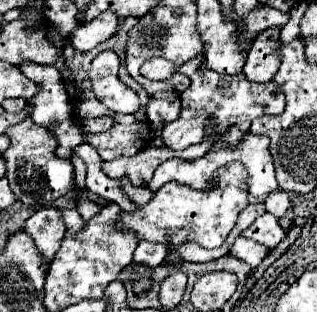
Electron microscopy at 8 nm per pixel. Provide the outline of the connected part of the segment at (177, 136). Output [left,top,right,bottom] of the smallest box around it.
[141,55,285,151]

